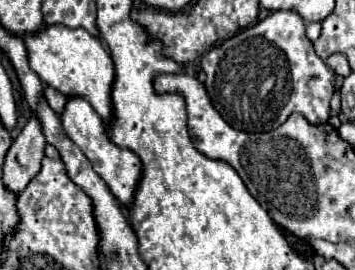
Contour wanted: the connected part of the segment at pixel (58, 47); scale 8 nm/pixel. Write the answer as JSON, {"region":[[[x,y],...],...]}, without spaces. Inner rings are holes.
{"region":[[[49,25],[41,33],[27,35],[25,47],[29,53],[29,65],[43,83],[59,89],[67,97],[83,97],[103,121],[111,121],[111,85],[115,83],[115,67],[105,45],[97,37],[81,27],[69,29],[63,25]]]}

